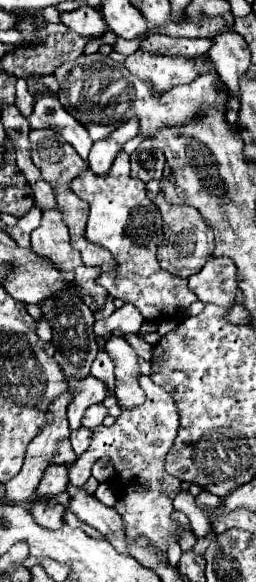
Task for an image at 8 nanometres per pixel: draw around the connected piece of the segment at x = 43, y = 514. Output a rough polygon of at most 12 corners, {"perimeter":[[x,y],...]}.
{"perimeter":[[36,504],[32,516],[46,530],[58,530],[64,506]]}

